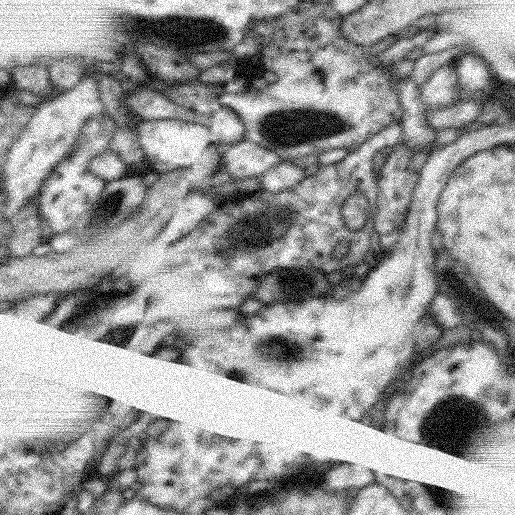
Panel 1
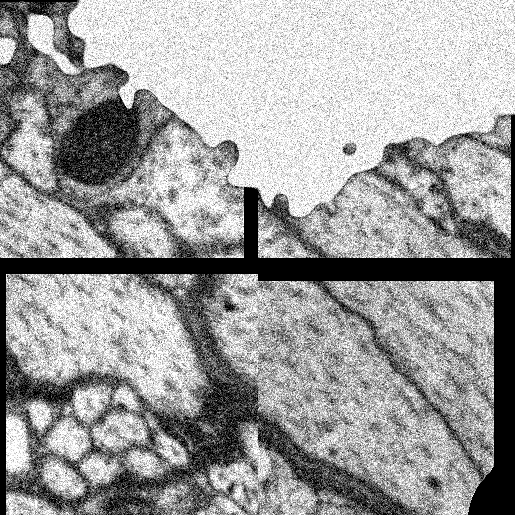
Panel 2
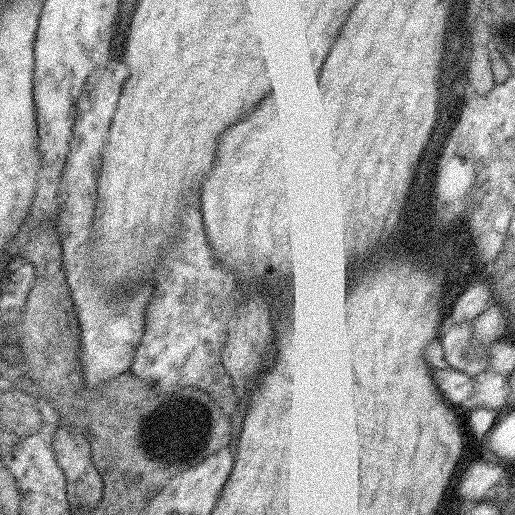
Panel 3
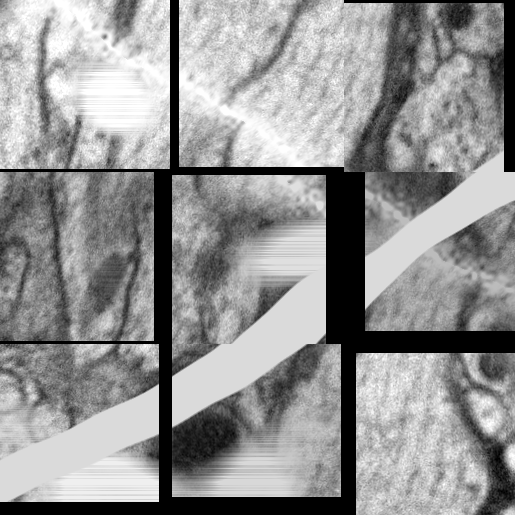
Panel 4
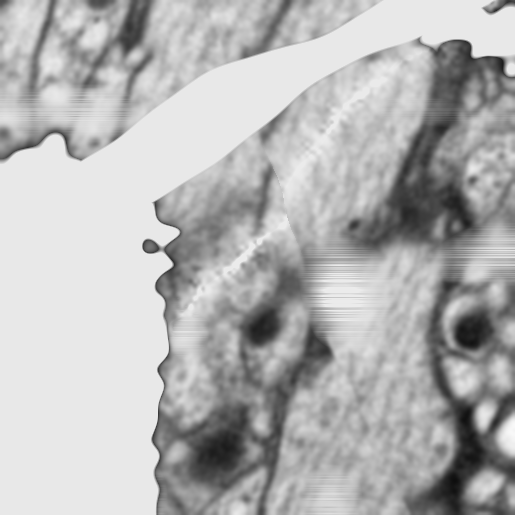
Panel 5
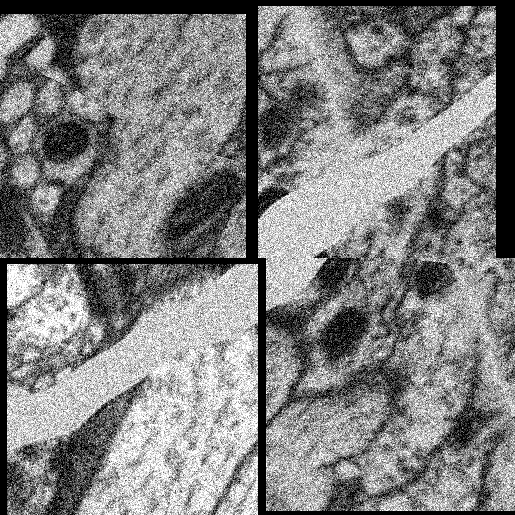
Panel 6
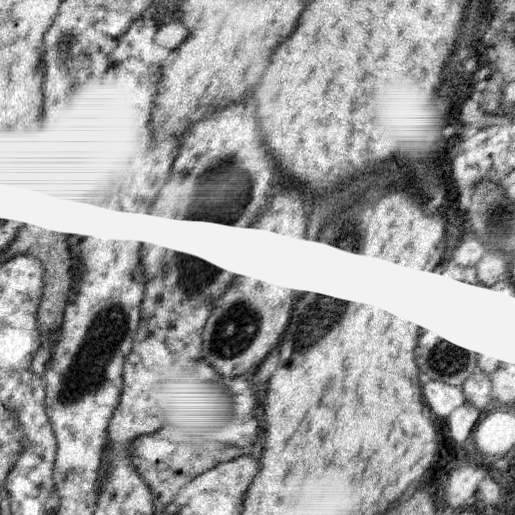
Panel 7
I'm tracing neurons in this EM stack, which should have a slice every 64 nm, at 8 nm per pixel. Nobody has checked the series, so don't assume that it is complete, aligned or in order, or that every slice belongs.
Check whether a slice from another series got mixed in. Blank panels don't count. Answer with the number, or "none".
1

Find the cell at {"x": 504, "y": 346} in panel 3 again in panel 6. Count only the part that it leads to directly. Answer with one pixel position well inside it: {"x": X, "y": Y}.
{"x": 19, "y": 135}

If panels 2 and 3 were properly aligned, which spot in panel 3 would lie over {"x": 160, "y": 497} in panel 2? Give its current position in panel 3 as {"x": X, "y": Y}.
{"x": 513, "y": 306}

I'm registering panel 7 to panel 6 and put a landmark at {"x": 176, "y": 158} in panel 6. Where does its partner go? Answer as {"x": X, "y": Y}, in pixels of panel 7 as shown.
{"x": 358, "y": 354}

